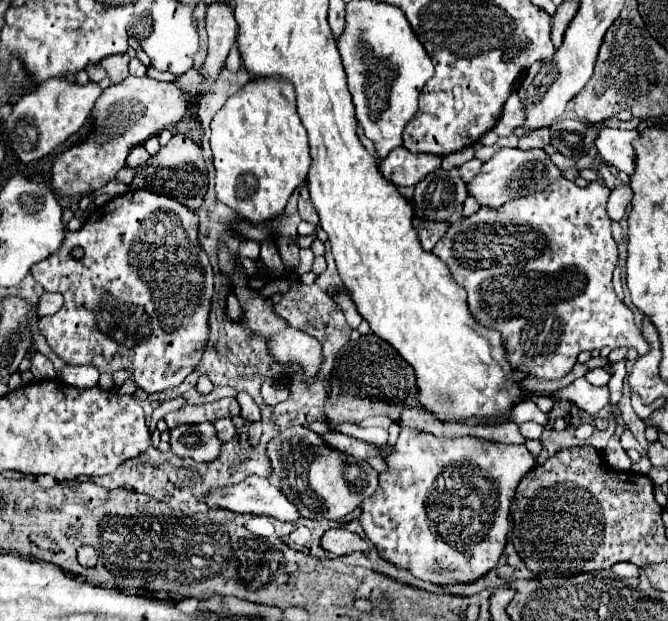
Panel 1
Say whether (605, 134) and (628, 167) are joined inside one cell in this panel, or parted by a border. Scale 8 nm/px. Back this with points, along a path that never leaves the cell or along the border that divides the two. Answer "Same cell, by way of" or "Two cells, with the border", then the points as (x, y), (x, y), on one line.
Same cell, by way of (614, 155)

